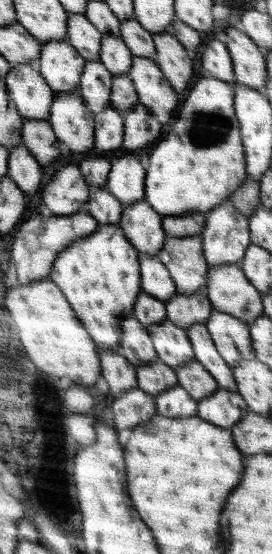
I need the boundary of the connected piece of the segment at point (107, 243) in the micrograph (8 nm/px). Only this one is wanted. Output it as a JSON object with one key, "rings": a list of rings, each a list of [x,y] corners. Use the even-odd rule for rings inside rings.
{"rings":[[[116,223],[98,226],[91,235],[66,247],[53,262],[47,278],[60,287],[98,347],[116,349],[120,345],[122,320],[133,315],[137,295],[141,292],[138,256],[138,251]]]}

